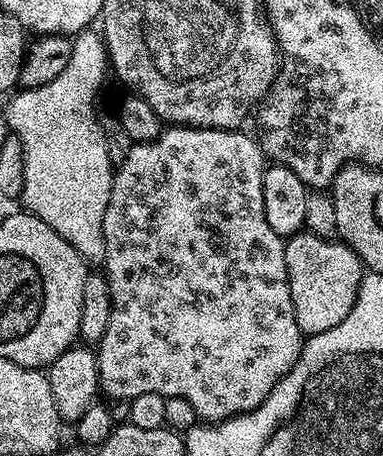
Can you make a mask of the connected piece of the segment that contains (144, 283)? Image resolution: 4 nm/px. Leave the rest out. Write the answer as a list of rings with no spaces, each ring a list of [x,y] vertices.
[[[169,126],[161,130],[160,135],[149,143],[137,143],[132,145],[126,159],[115,170],[112,176],[112,188],[110,189],[110,205],[106,205],[106,217],[102,221],[102,233],[106,241],[106,253],[102,260],[102,274],[110,285],[110,325],[106,325],[106,333],[101,337],[98,346],[95,348],[96,364],[100,374],[100,391],[108,394],[112,399],[140,399],[143,395],[160,395],[159,397],[171,397],[177,395],[182,397],[182,401],[190,401],[194,405],[197,416],[201,420],[212,425],[219,425],[226,419],[233,419],[236,415],[246,415],[260,407],[270,392],[279,385],[285,375],[292,372],[292,366],[298,361],[300,351],[306,342],[305,336],[298,329],[298,321],[294,317],[294,305],[290,297],[290,285],[288,284],[288,274],[286,273],[286,253],[284,252],[285,240],[274,229],[270,229],[270,221],[266,221],[266,209],[264,208],[264,172],[266,170],[266,156],[264,150],[255,138],[243,135],[243,130],[234,131],[212,131],[208,127],[178,127]]]

